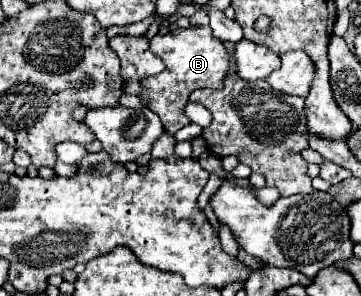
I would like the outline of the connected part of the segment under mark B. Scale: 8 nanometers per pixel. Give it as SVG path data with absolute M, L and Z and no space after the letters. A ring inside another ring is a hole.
M197 26L197 28L187 28L187 30L177 28L173 32L167 32L165 36L157 34L151 40L151 50L163 60L165 70L141 82L143 90L139 98L147 108L151 108L159 116L163 122L163 128L169 134L175 134L179 128L189 124L189 118L185 116L183 108L187 106L189 94L193 90L223 88L223 78L227 76L227 70L229 70L229 56L223 42L211 34L209 26Z

